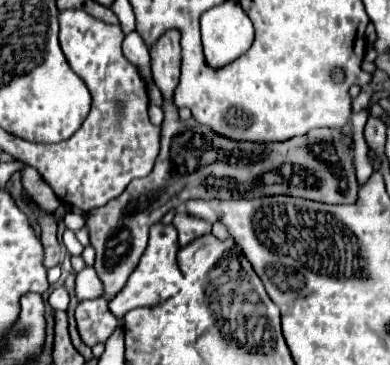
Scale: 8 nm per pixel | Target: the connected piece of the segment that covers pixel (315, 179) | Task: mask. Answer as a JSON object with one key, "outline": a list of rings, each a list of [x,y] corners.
{"outline":[[[168,29],[154,45],[148,47],[148,51],[150,51],[152,79],[154,79],[154,83],[160,87],[162,95],[164,95],[164,107],[162,107],[162,111],[164,111],[164,123],[162,123],[162,149],[160,149],[160,155],[158,155],[158,159],[156,159],[154,171],[152,171],[148,177],[144,177],[144,179],[134,179],[134,181],[124,189],[124,193],[122,193],[120,197],[112,199],[110,203],[106,203],[106,205],[100,207],[100,209],[90,209],[90,211],[78,211],[78,209],[74,209],[76,213],[86,215],[86,227],[88,227],[88,231],[90,231],[90,243],[92,243],[92,247],[96,249],[96,263],[94,263],[94,269],[96,269],[98,277],[100,277],[102,283],[104,283],[104,293],[102,293],[98,299],[92,299],[92,301],[80,301],[78,307],[76,307],[76,313],[74,313],[74,317],[76,317],[76,327],[78,327],[78,333],[80,333],[80,339],[82,339],[86,345],[94,345],[94,343],[106,341],[106,339],[112,335],[112,331],[116,329],[118,321],[116,321],[116,317],[110,313],[108,303],[112,301],[112,297],[116,297],[116,293],[122,291],[124,283],[128,281],[130,273],[136,269],[136,265],[138,265],[142,253],[146,251],[146,245],[148,245],[148,229],[150,229],[150,225],[154,225],[156,221],[160,221],[170,209],[178,207],[178,203],[180,203],[180,207],[182,207],[188,199],[244,199],[244,197],[252,199],[252,197],[264,197],[264,195],[294,195],[294,197],[304,197],[304,199],[312,199],[312,201],[320,201],[320,203],[330,203],[330,205],[348,205],[348,203],[354,203],[354,201],[358,199],[358,183],[356,183],[356,177],[354,177],[354,163],[352,163],[352,159],[350,159],[350,149],[348,149],[346,139],[342,137],[340,129],[314,129],[314,131],[310,131],[310,133],[304,135],[304,137],[296,137],[296,139],[290,139],[290,141],[284,141],[284,143],[236,143],[236,141],[224,139],[224,137],[212,133],[208,127],[196,123],[194,119],[190,119],[190,121],[180,121],[180,119],[178,119],[178,107],[174,107],[172,95],[174,95],[174,89],[176,89],[176,85],[178,85],[178,77],[180,77],[180,31],[178,31],[178,29]]]}

